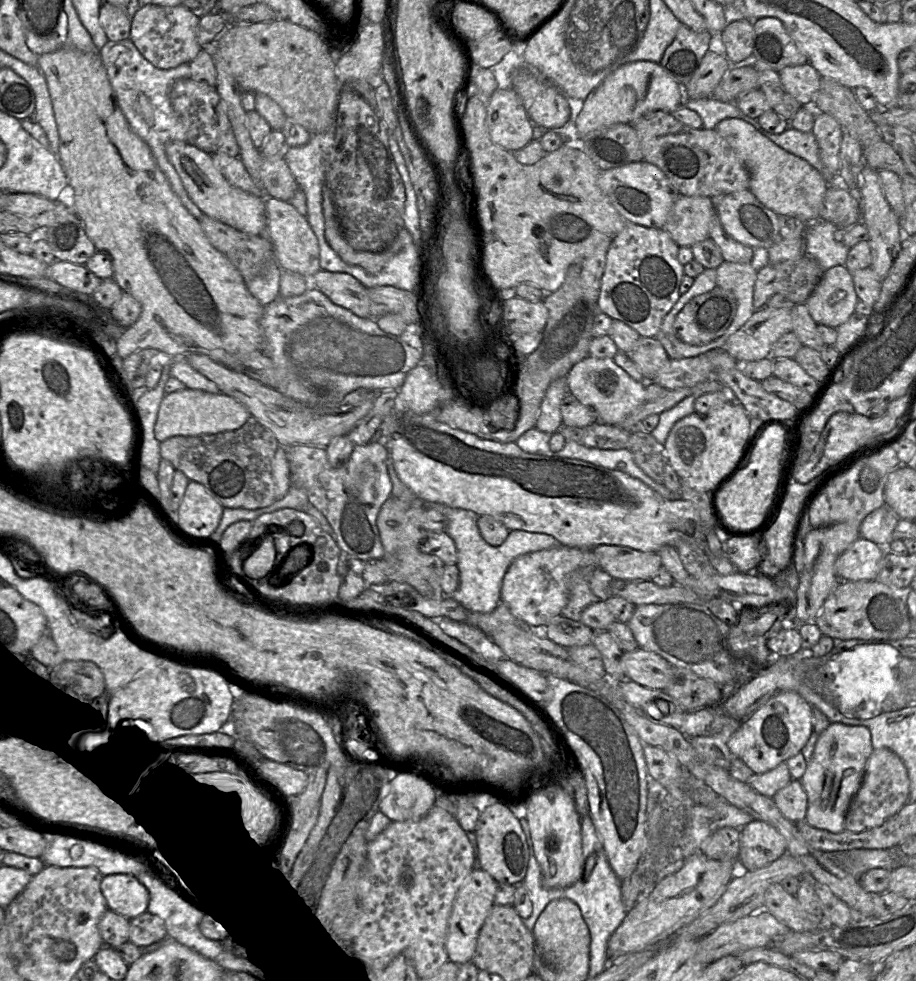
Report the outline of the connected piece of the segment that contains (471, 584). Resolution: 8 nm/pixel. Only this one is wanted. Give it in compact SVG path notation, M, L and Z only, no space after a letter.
M444 505L436 506L446 517L446 533L450 535L457 549L457 567L459 569L459 586L451 597L466 609L478 613L490 613L497 608L501 599L501 587L504 575L510 564L519 556L560 546L552 536L523 530L510 531L500 546L489 545L481 536L473 512Z

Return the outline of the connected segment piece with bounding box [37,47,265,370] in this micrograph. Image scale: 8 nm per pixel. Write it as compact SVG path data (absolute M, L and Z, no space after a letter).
M63 47L57 51L41 55L37 61L37 67L45 77L51 97L59 134L58 159L68 178L68 203L71 204L71 208L82 220L86 234L97 251L110 256L114 269L113 279L120 286L123 293L132 295L140 302L142 307L139 319L132 326L123 329L117 339L119 356L125 359L138 350L153 348L169 358L203 354L232 370L243 369L243 359L251 352L263 349L261 319L265 307L250 293L244 278L236 267L210 243L199 220L186 209L172 190L167 178L159 169L149 146L129 126L118 104L99 52L82 52L72 47Z

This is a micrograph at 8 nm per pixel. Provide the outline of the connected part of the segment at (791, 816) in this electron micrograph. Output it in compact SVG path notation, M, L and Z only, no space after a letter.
M792 779L773 797L774 803L788 820L796 823L805 821L808 797L800 780Z

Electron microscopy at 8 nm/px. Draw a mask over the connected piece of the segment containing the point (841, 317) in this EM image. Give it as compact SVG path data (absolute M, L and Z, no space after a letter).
M835 266L824 272L820 282L805 302L805 305L812 319L818 325L837 329L856 312L855 308L858 301L852 273L845 266Z

